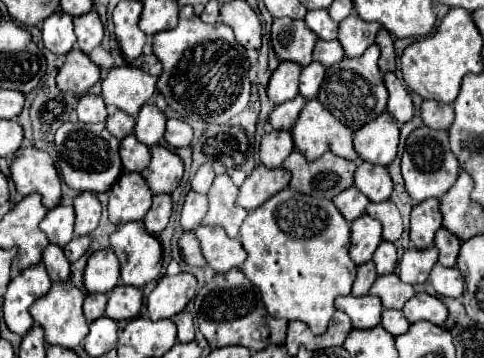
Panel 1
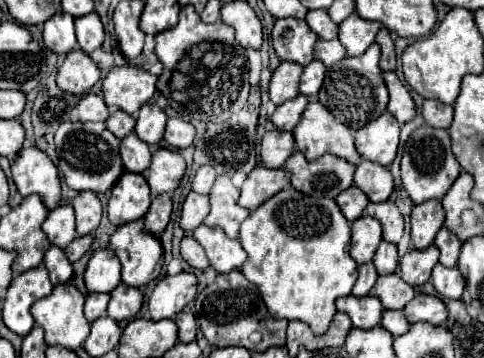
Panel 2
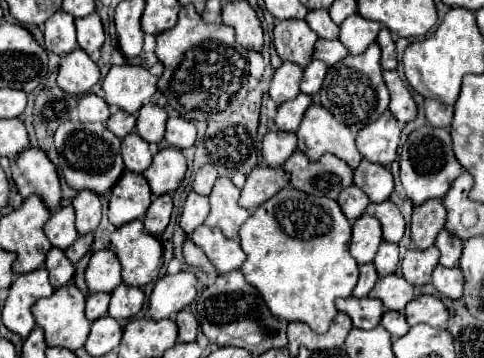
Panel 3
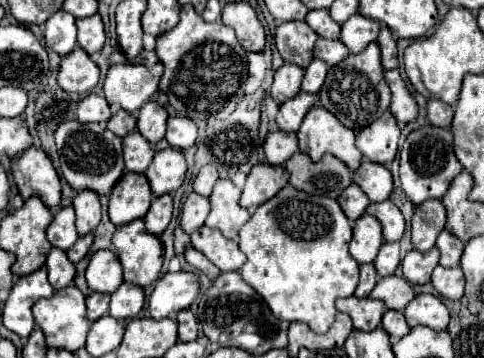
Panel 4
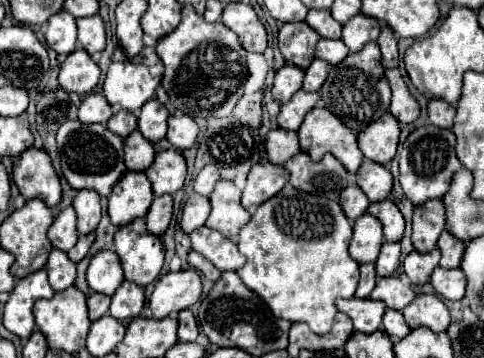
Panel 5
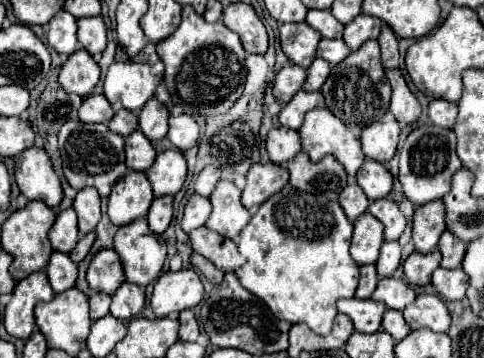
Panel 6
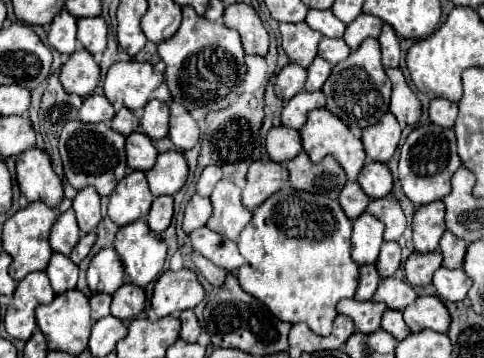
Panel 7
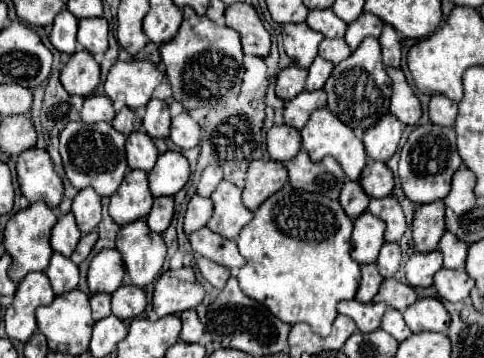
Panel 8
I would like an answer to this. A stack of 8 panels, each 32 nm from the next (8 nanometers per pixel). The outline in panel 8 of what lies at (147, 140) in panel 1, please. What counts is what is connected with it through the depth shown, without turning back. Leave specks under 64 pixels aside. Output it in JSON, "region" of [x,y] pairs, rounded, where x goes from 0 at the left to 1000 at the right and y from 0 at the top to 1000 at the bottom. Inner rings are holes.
{"region":[[[314,274],[302,291],[293,352],[310,385],[343,385],[351,374],[351,335],[351,307],[339,279]]]}

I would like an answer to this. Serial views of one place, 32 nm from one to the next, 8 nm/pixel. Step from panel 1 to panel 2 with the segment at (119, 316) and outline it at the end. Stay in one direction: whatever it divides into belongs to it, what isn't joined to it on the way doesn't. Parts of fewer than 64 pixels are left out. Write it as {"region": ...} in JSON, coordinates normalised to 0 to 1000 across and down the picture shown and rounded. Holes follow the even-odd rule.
{"region":[[[244,793],[227,816],[227,849],[223,849],[223,883],[236,894],[273,894],[298,844],[298,821],[285,804]]]}

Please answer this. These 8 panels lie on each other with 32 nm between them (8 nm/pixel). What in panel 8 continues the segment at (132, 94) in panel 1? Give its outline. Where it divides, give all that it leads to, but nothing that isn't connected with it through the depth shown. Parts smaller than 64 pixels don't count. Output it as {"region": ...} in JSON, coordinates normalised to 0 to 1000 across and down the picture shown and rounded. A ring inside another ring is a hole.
{"region":[[[310,168],[240,173],[219,218],[215,251],[227,279],[256,274],[260,296],[281,307],[298,302],[314,274],[318,246],[339,223],[339,207]]]}

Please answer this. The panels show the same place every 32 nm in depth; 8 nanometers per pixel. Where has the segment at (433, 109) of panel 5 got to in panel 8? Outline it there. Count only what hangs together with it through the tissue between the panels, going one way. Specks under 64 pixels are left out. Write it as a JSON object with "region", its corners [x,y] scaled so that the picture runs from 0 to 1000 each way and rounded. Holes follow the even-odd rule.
{"region":[[[893,268],[888,279],[888,335],[909,352],[938,352],[946,324],[946,291],[917,268]]]}

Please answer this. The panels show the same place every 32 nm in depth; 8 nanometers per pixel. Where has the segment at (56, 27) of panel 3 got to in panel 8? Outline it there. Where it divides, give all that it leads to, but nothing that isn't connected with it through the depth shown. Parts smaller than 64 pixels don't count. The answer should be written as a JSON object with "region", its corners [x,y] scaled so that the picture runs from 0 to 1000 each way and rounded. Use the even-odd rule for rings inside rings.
{"region":[[[128,28],[99,95],[103,123],[128,145],[128,151],[153,151],[157,145],[157,89],[161,89],[161,50],[145,28]]]}

